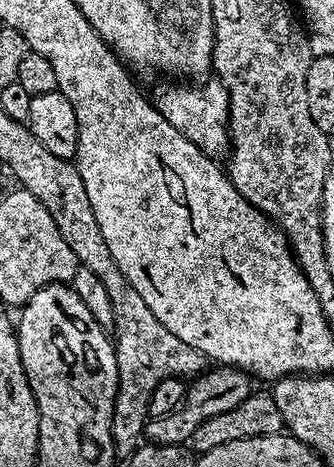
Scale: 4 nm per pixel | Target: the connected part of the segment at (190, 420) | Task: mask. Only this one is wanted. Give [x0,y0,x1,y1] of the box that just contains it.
[145,366,253,447]

